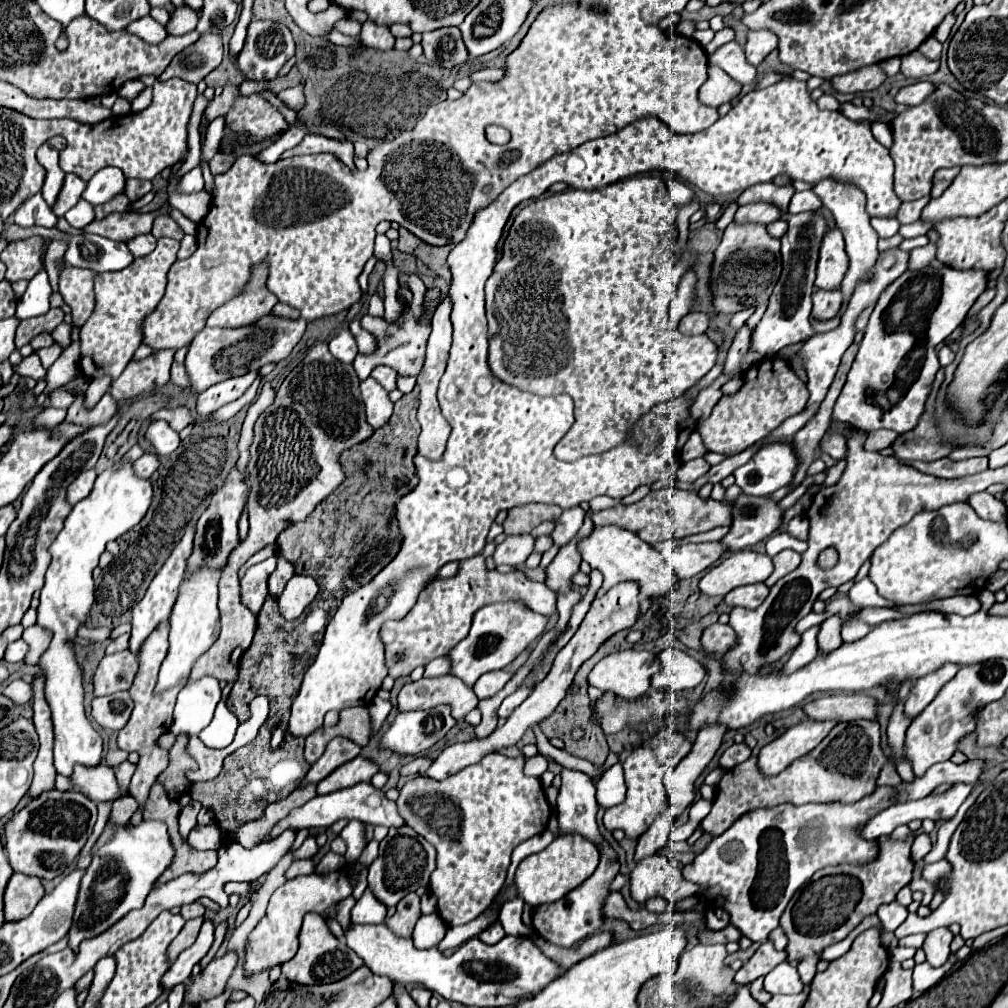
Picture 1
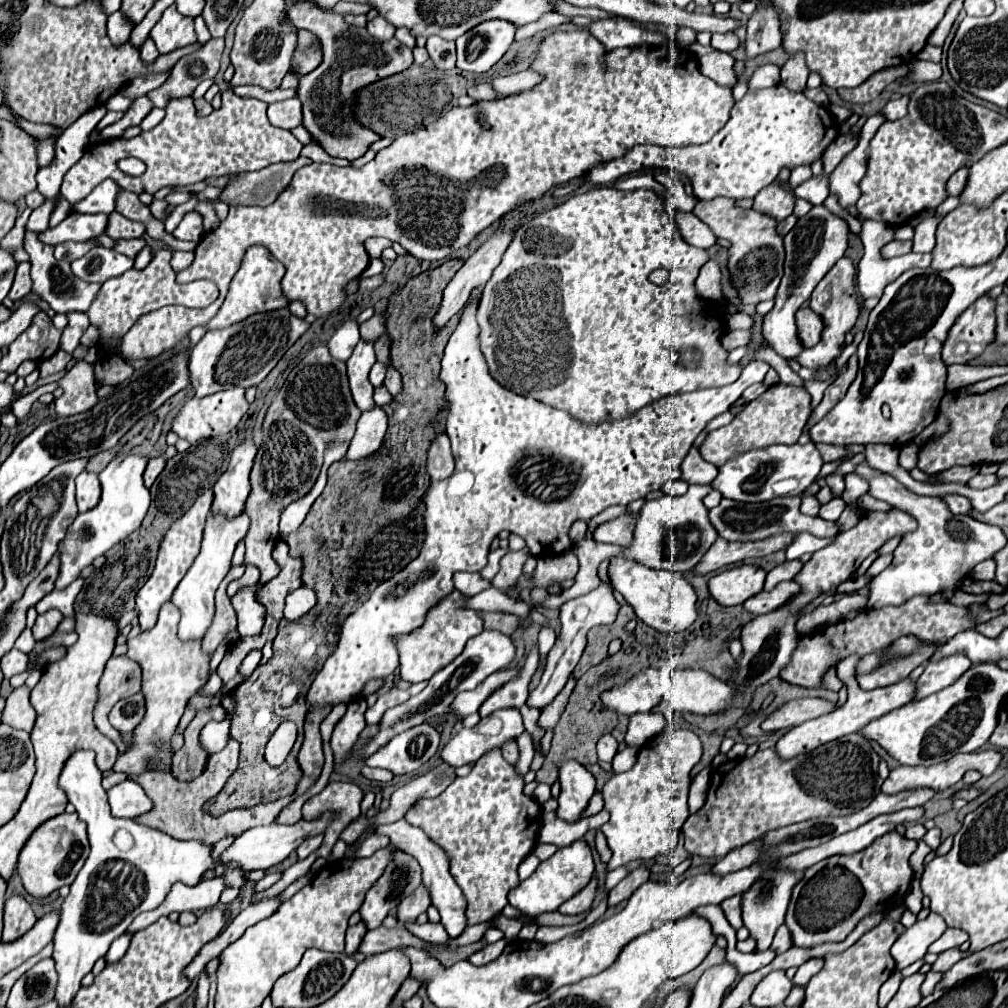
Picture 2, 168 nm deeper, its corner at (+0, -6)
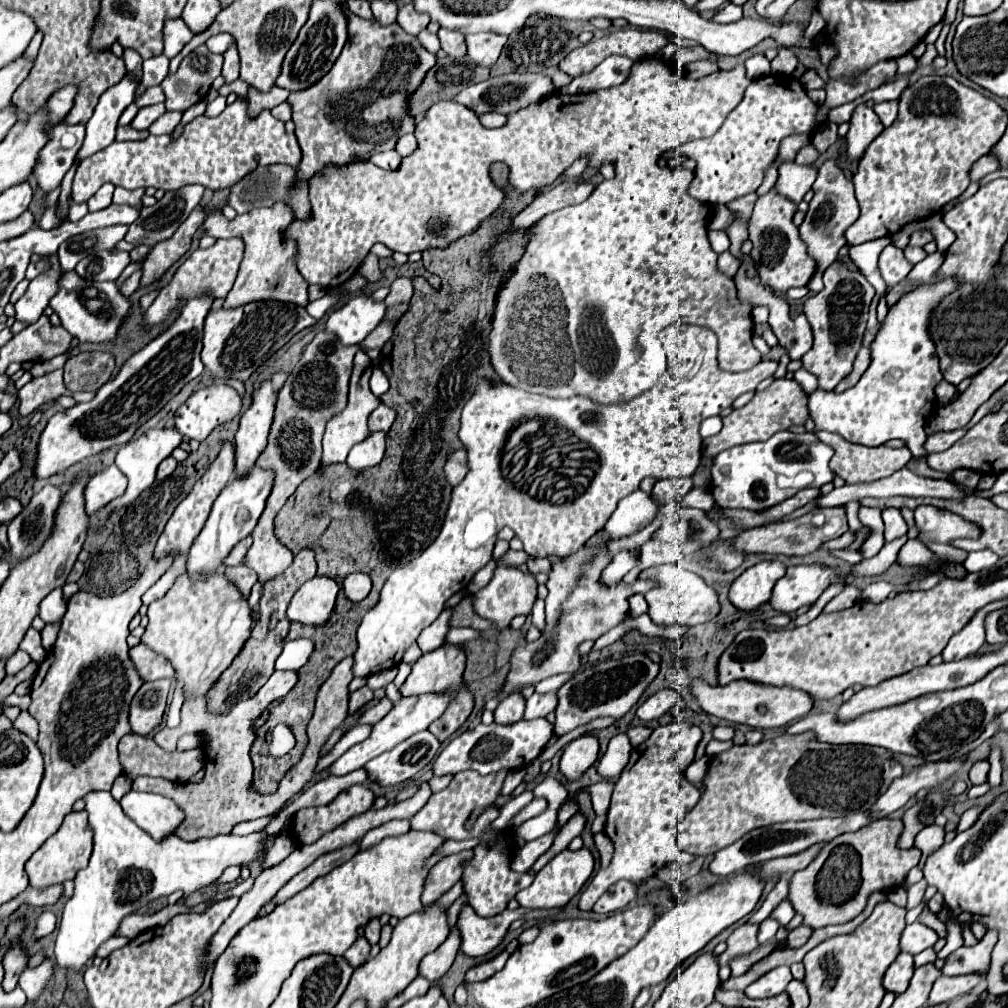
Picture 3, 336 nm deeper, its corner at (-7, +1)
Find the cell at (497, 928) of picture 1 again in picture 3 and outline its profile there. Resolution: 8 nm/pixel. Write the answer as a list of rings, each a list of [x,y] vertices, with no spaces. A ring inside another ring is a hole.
[[[502,950],[498,956],[494,956],[492,960],[486,960],[478,966],[472,966],[468,972],[466,972],[466,980],[468,982],[476,982],[476,980],[486,980],[488,976],[492,976],[492,972],[498,972],[508,960],[508,952]]]

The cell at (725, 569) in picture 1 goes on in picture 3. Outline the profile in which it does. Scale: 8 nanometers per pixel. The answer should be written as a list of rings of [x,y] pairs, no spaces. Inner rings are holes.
[[[760,562],[744,570],[728,590],[728,600],[740,610],[754,610],[770,600],[770,592],[778,578],[786,574],[786,566],[780,562]]]

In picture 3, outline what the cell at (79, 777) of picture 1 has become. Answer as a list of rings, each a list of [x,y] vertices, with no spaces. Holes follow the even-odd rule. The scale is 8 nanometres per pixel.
[[[130,790],[122,796],[120,806],[130,820],[134,820],[156,840],[172,834],[174,828],[184,820],[184,814],[174,800],[162,794]]]

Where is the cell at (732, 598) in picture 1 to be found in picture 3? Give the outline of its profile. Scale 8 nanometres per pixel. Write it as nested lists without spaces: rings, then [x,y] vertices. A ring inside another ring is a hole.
[[[790,566],[786,570],[786,576],[776,582],[770,604],[778,612],[796,612],[804,604],[814,604],[818,596],[830,586],[830,582],[842,578],[844,574],[830,566]]]

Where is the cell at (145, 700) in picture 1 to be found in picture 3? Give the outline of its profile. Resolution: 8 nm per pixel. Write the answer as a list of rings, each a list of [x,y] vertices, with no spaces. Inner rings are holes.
[[[218,572],[206,580],[190,582],[186,574],[178,576],[172,588],[156,602],[148,606],[148,626],[142,636],[142,642],[166,656],[174,666],[174,684],[180,684],[180,690],[186,698],[198,698],[206,694],[214,680],[230,666],[234,656],[240,652],[244,642],[250,636],[250,608],[248,602],[240,596],[240,592],[224,578],[224,572]]]

